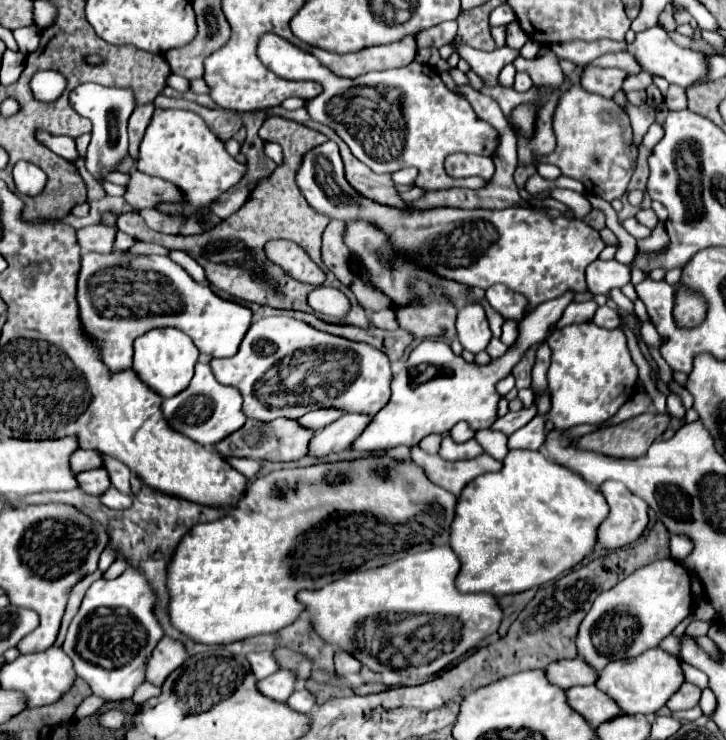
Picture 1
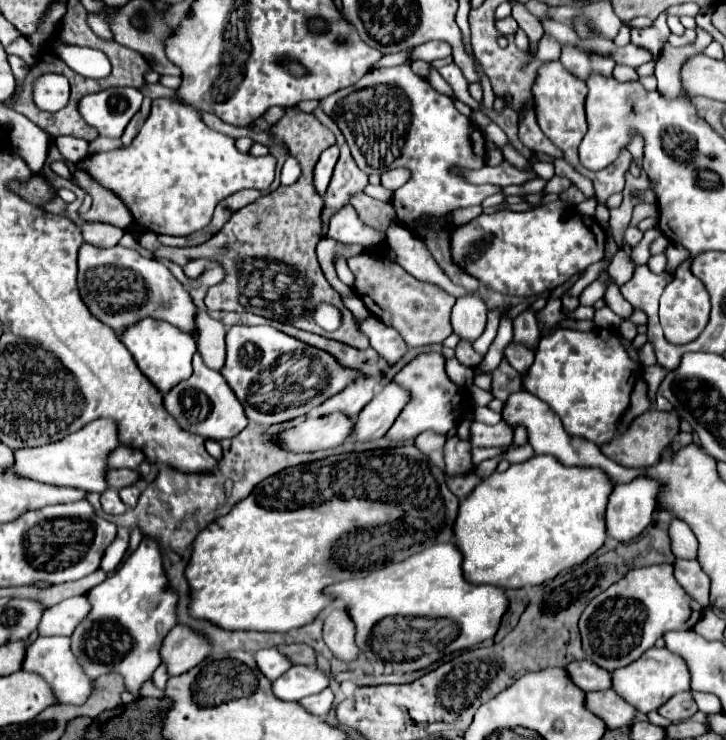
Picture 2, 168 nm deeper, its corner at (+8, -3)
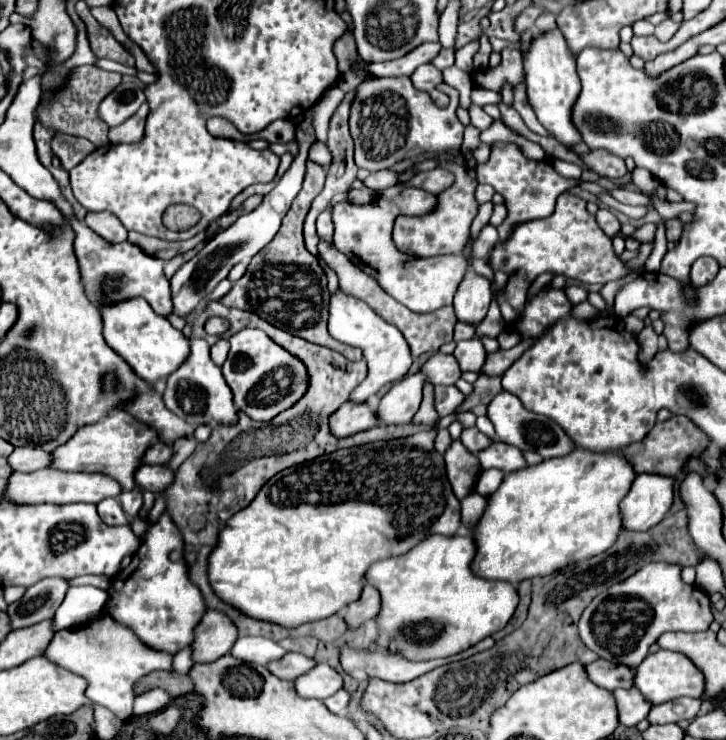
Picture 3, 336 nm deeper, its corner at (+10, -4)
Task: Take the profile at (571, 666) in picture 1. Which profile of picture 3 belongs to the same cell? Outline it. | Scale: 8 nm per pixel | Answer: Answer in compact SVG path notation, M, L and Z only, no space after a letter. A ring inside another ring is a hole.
M600 658L592 664L588 664L586 672L588 672L590 680L594 680L598 686L604 686L606 690L634 686L634 670L624 664L616 664L616 662Z

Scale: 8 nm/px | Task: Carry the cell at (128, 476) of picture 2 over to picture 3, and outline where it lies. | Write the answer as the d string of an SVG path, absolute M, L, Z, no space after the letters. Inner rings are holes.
M144 464L142 470L138 470L138 486L142 486L142 490L158 494L166 490L172 482L174 482L174 470L170 470L168 466Z

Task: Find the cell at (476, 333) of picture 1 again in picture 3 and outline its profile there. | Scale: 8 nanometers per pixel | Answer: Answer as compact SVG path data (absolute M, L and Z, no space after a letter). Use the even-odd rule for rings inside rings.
M468 268L454 294L454 310L458 320L480 324L492 302L492 282Z

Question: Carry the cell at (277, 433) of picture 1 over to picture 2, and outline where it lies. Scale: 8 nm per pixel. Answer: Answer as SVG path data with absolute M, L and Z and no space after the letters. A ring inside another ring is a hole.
M342 413L326 417L308 417L302 423L288 425L276 437L276 443L292 453L312 453L342 445L350 437L352 421Z

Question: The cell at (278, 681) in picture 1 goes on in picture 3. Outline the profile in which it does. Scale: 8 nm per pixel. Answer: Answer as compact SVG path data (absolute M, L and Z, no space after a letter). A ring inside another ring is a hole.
M318 664L310 674L304 674L296 680L296 690L302 694L302 698L318 698L324 700L332 694L336 694L344 686L342 676L330 668L328 664Z

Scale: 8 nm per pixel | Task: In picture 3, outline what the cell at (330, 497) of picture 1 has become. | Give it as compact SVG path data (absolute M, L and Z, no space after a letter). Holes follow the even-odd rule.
M428 428L428 430L420 430L420 432L416 432L412 436L404 436L404 438L376 440L376 442L368 442L364 446L360 444L360 446L352 446L352 448L342 448L342 450L336 450L332 454L324 454L320 458L314 458L314 460L308 460L304 464L298 464L298 466L292 466L292 468L278 472L274 478L270 478L270 482L266 482L262 486L262 490L258 492L254 502L246 510L234 514L234 518L230 518L230 524L222 530L218 546L212 550L212 554L208 558L208 578L210 578L210 584L214 586L216 594L224 602L236 606L238 610L246 612L252 618L278 622L280 626L294 628L294 626L300 626L306 622L328 618L332 614L336 614L338 610L346 608L350 602L358 600L362 594L362 588L364 588L366 570L374 562L386 560L392 556L400 556L406 550L414 548L422 538L426 538L430 534L454 536L460 528L460 500L454 496L452 486L448 482L444 456L438 454L434 448L436 432L438 432L438 428Z

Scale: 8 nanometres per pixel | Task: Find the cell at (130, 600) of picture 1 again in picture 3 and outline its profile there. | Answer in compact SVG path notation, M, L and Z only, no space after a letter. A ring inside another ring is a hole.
M162 512L160 518L154 522L154 526L148 530L138 552L132 556L130 566L120 570L112 578L112 586L108 590L108 602L106 602L106 606L110 602L114 602L114 612L110 614L114 620L130 626L134 630L134 634L138 634L142 638L142 642L146 642L150 648L164 650L170 654L176 654L178 650L192 644L194 628L200 624L202 616L206 614L204 596L188 576L188 566L182 556L182 548L184 548L184 538L182 538L180 528L174 524L174 520L168 512Z

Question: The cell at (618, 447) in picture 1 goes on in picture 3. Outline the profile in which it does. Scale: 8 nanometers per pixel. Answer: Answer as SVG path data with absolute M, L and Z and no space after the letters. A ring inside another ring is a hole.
M672 416L670 420L666 422L656 422L656 426L650 430L650 434L642 440L642 442L636 442L628 448L622 450L622 454L632 462L634 470L638 474L642 472L652 472L652 474L662 474L662 476L678 476L684 468L684 464L708 450L710 446L710 438L706 434L702 434L702 430L686 416Z

